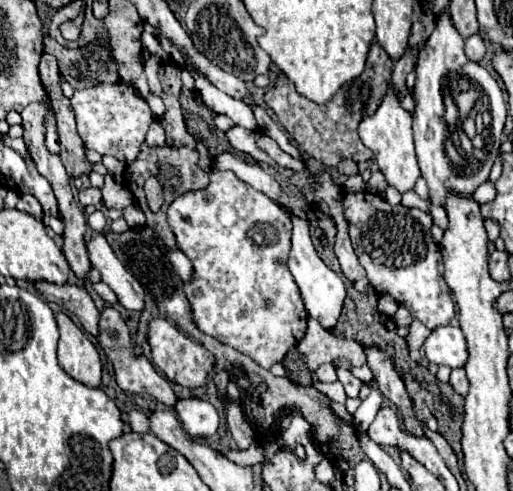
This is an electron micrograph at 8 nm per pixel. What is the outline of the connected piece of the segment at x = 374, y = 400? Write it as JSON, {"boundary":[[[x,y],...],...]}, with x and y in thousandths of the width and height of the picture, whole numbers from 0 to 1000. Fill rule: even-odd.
{"boundary":[[[725,788],[725,800],[710,813],[710,821],[690,841],[690,866],[694,866],[698,878],[713,878],[721,870],[741,825],[745,825],[745,800],[733,788]]]}

